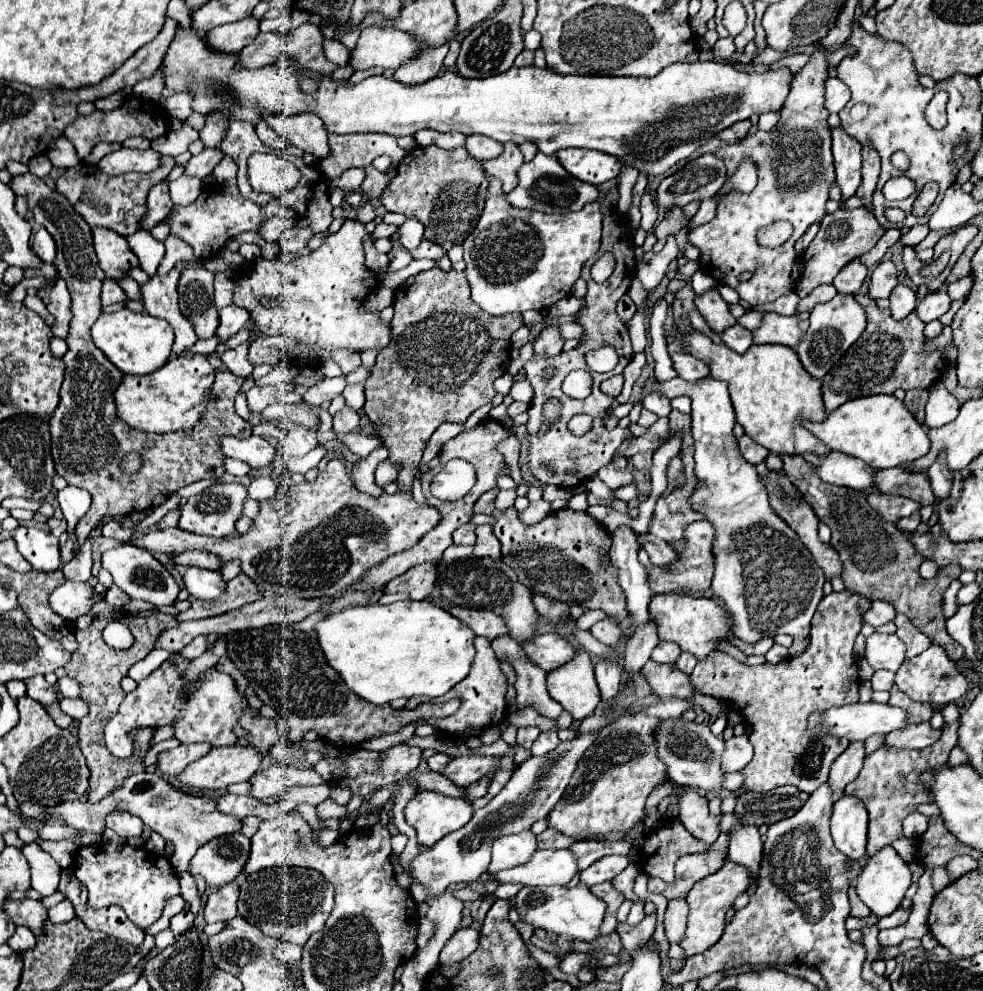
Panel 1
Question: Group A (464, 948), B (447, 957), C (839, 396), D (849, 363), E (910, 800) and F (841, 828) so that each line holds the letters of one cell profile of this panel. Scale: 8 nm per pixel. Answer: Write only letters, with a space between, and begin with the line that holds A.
A B
C D
E
F

